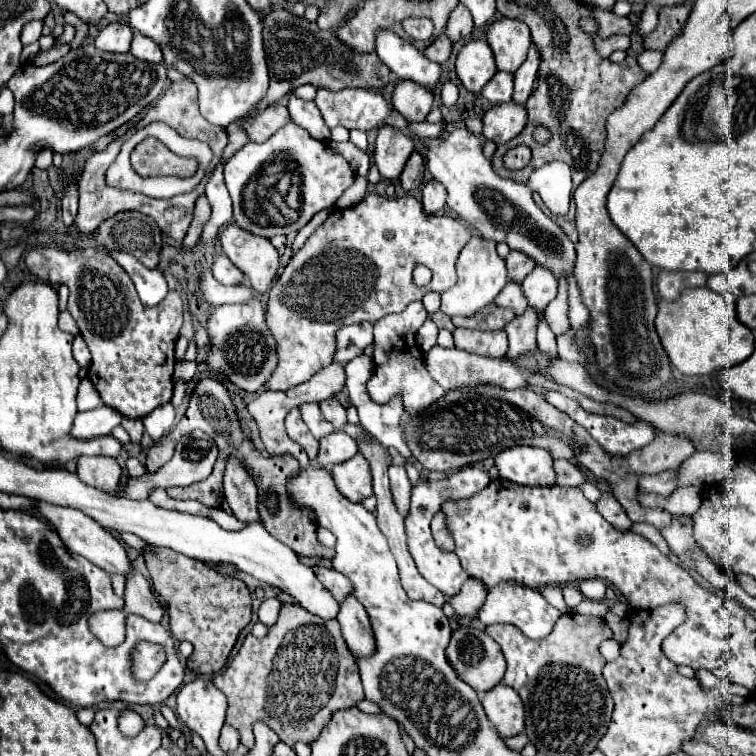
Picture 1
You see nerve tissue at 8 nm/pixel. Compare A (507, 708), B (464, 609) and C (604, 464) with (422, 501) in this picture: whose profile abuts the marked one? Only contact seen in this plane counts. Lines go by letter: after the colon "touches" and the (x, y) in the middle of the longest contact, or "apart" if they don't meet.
A: apart
B: touches (459, 590)
C: touches (459, 468)

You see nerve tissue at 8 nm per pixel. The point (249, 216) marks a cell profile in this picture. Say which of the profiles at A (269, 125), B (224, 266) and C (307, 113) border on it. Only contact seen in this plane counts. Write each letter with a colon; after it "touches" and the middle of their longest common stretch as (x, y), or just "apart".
A: touches (272, 135)
B: apart
C: touches (308, 132)

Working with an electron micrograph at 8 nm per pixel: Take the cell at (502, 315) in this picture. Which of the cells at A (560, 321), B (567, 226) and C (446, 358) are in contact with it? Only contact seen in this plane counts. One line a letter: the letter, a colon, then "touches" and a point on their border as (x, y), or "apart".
A: apart
B: apart
C: apart

